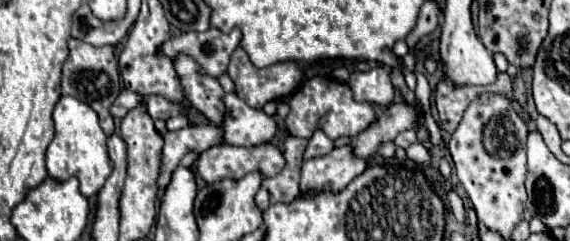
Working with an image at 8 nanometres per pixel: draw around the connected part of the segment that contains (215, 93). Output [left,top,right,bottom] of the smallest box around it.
[175,55,225,125]

